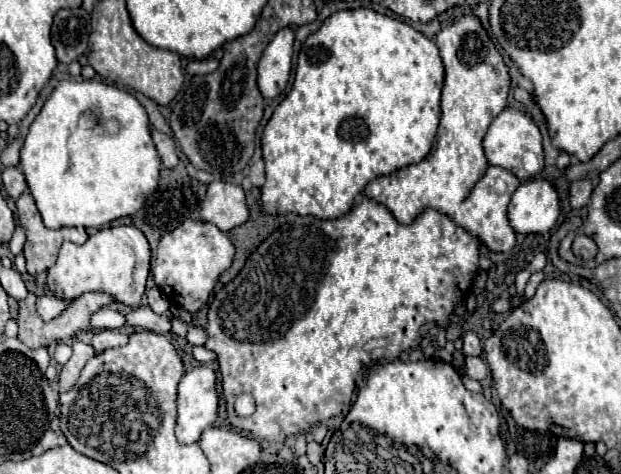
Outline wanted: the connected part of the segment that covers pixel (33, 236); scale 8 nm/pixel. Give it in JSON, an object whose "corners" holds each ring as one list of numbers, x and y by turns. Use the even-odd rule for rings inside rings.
{"corners":[[25,191,17,199,17,215,19,215,19,225,27,235,25,259,29,275,39,275,47,271,51,265,55,265,63,241,73,241,75,245,83,245,87,241,87,233,83,235,83,229,77,227,47,229,41,221,39,209,29,191]]}

